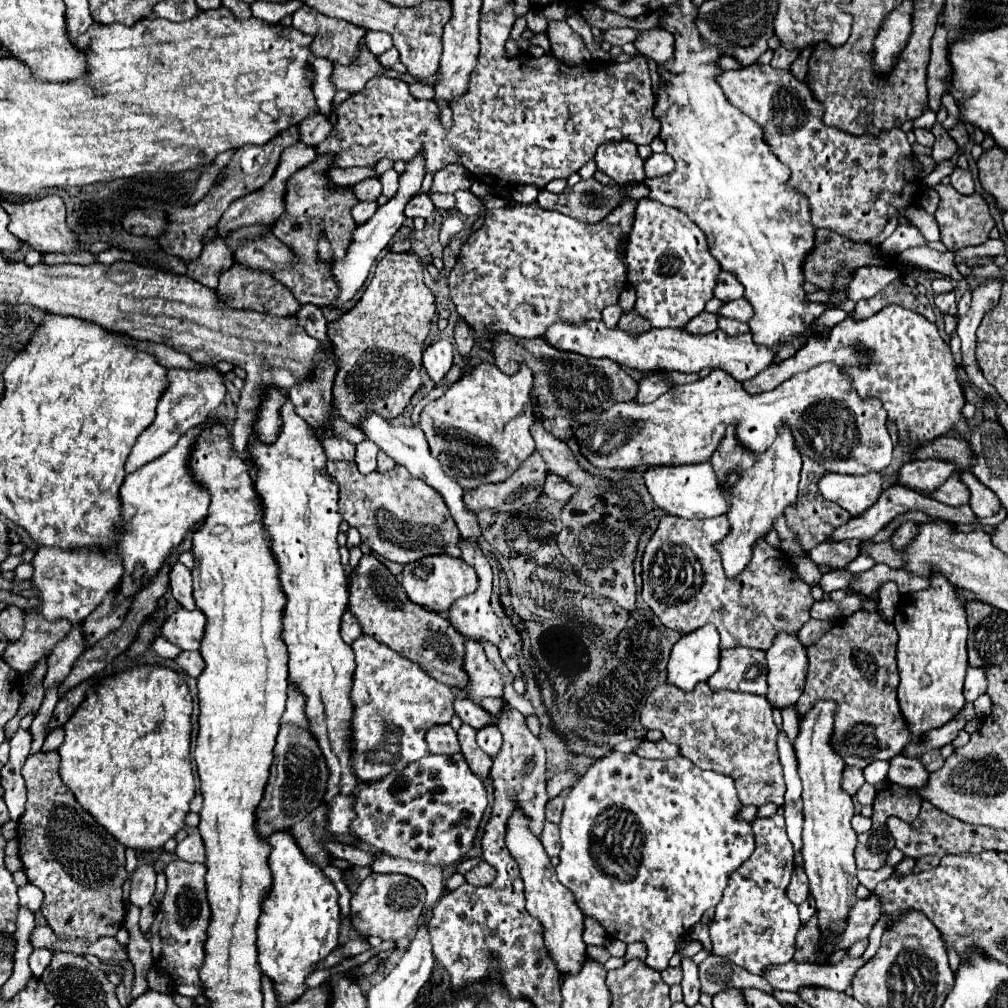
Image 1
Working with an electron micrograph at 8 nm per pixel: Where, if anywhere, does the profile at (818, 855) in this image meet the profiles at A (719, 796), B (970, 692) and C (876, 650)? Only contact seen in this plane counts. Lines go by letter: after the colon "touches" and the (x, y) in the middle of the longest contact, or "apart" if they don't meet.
A: apart
B: apart
C: touches (832, 726)

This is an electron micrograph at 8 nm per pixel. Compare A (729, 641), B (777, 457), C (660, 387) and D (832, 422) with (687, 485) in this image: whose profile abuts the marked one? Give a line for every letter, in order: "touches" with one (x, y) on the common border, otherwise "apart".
A: touches (694, 518)
B: touches (721, 486)
C: apart
D: touches (678, 465)

